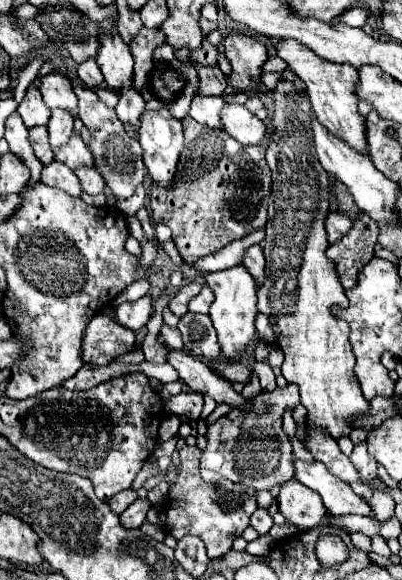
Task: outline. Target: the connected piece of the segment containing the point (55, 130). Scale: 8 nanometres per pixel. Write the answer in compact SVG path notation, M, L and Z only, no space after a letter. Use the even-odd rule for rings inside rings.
M52 111L52 117L48 121L52 147L60 147L68 141L68 137L72 135L72 121L74 121L74 115L70 115L70 111Z

